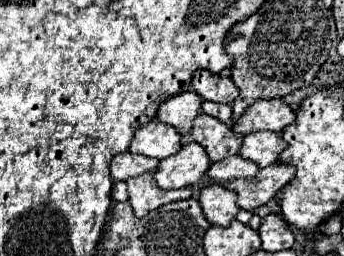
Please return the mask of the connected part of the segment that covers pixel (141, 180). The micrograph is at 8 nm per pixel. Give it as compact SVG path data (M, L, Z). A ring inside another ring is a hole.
M144 173L140 177L132 177L126 181L128 185L128 201L136 213L136 217L144 217L146 213L172 203L172 201L182 201L192 195L192 189L174 189L174 191L164 191L156 185L152 173Z

